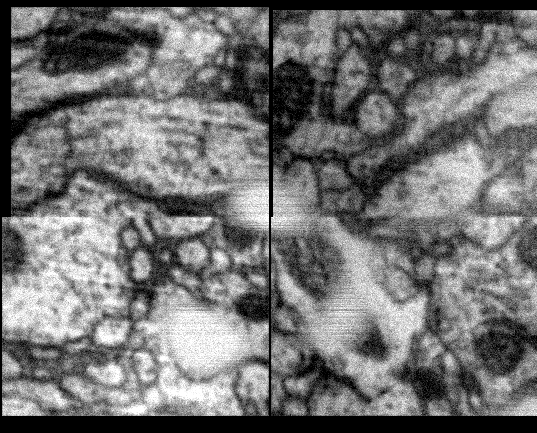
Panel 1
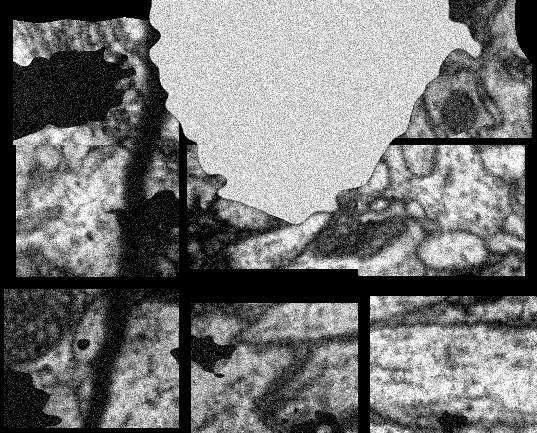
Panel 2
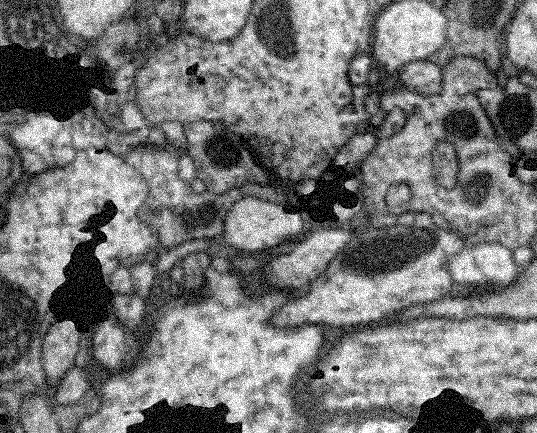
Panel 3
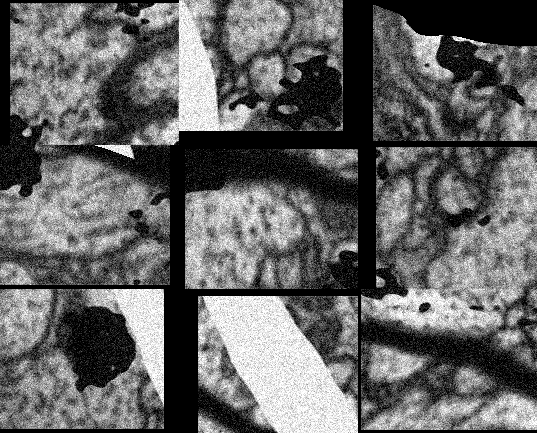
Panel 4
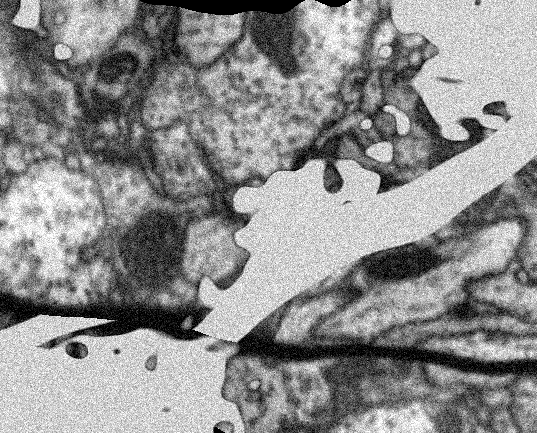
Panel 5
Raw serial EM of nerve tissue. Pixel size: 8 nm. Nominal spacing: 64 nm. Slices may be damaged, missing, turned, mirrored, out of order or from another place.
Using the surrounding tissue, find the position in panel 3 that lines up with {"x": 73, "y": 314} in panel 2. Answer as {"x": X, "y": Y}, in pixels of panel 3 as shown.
{"x": 41, "y": 320}

